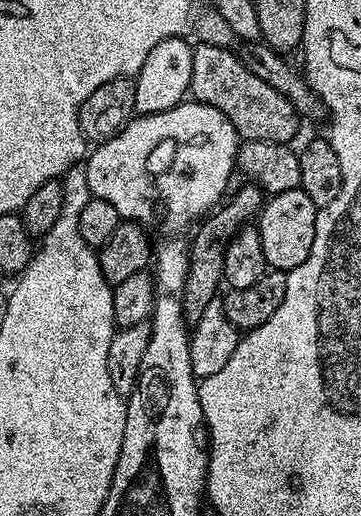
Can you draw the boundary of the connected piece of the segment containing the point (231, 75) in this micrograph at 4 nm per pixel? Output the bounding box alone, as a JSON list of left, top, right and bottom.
[189,43,299,144]

